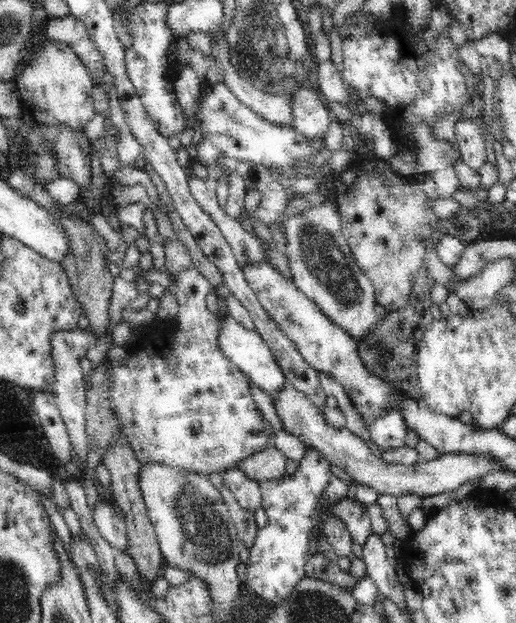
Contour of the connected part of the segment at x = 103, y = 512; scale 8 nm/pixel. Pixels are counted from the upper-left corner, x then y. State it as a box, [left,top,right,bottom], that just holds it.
[92,500,129,552]

